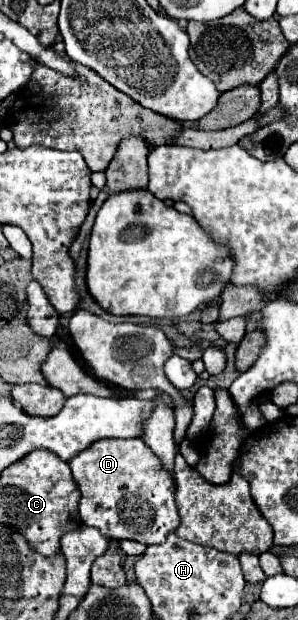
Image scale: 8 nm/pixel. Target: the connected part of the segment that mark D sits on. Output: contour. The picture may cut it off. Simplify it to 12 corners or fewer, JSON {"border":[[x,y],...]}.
{"border":[[135,439],[69,461],[79,515],[107,539],[163,541],[175,483]]}

